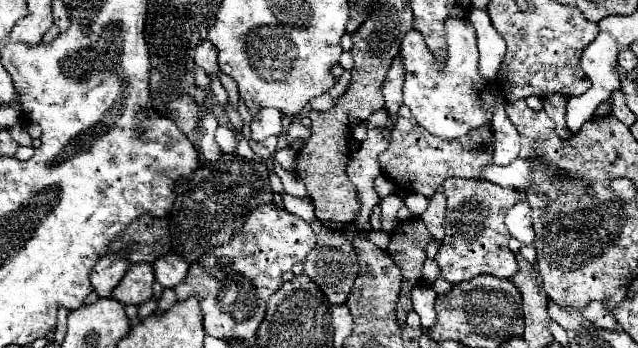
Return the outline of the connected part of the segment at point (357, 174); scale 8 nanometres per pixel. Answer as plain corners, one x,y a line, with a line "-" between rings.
380,109
374,115
370,115
370,119
366,121
366,127
368,127
368,135
362,141
360,151
356,151
350,157
346,171
348,171
350,181
356,185
358,197
362,201
362,209
360,209
354,225
370,229
370,223
368,223
370,211
374,205
380,203
372,181
382,173
380,165
378,165
378,155
382,149
388,147
388,141
390,141
388,137
380,135
380,131
384,131
384,129
390,131
392,125
390,125
390,119
386,119
386,111

